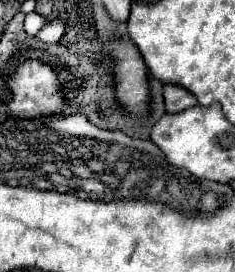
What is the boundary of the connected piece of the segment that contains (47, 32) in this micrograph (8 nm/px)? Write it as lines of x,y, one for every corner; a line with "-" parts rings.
57,17
57,19
49,21
49,23
47,23
39,33
37,33
37,39
41,39
41,41
47,43
47,45
57,43
57,41
63,37
65,29
67,29
67,19

